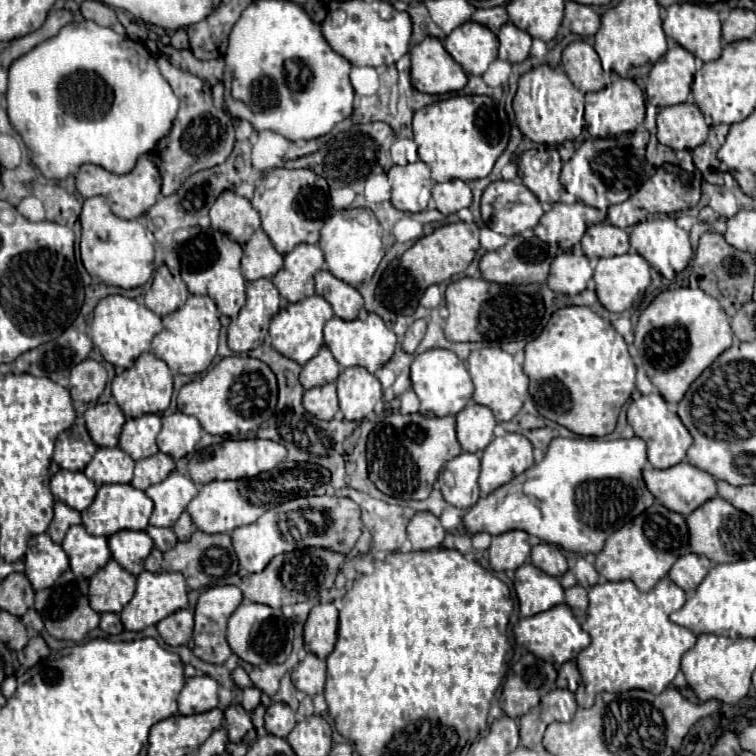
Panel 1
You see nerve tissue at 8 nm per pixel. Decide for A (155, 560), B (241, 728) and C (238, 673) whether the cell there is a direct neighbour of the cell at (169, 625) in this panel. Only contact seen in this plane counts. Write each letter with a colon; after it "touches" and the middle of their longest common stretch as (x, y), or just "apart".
A: apart
B: apart
C: apart

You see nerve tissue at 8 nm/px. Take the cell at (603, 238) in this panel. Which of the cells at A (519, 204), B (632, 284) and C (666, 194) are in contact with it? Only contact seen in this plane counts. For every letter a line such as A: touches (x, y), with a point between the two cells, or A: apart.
A: apart
B: touches (612, 255)
C: touches (616, 225)

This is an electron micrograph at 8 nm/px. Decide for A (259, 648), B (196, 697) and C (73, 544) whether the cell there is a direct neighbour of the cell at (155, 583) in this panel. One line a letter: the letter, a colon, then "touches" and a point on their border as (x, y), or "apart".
A: apart
B: apart
C: apart

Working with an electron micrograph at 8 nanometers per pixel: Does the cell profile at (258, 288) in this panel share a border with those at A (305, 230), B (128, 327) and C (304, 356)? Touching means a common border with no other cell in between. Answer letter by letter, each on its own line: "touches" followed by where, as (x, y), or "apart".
A: apart
B: apart
C: touches (272, 318)

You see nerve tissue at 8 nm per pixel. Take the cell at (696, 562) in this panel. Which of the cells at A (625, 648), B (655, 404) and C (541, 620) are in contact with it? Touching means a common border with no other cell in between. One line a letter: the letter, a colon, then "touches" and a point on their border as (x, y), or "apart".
A: touches (677, 585)
B: apart
C: apart

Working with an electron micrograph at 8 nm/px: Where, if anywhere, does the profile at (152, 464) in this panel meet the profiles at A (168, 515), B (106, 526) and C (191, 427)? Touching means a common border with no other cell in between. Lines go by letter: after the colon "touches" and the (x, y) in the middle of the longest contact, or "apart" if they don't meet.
A: touches (161, 481)
B: touches (136, 487)
C: touches (169, 455)

